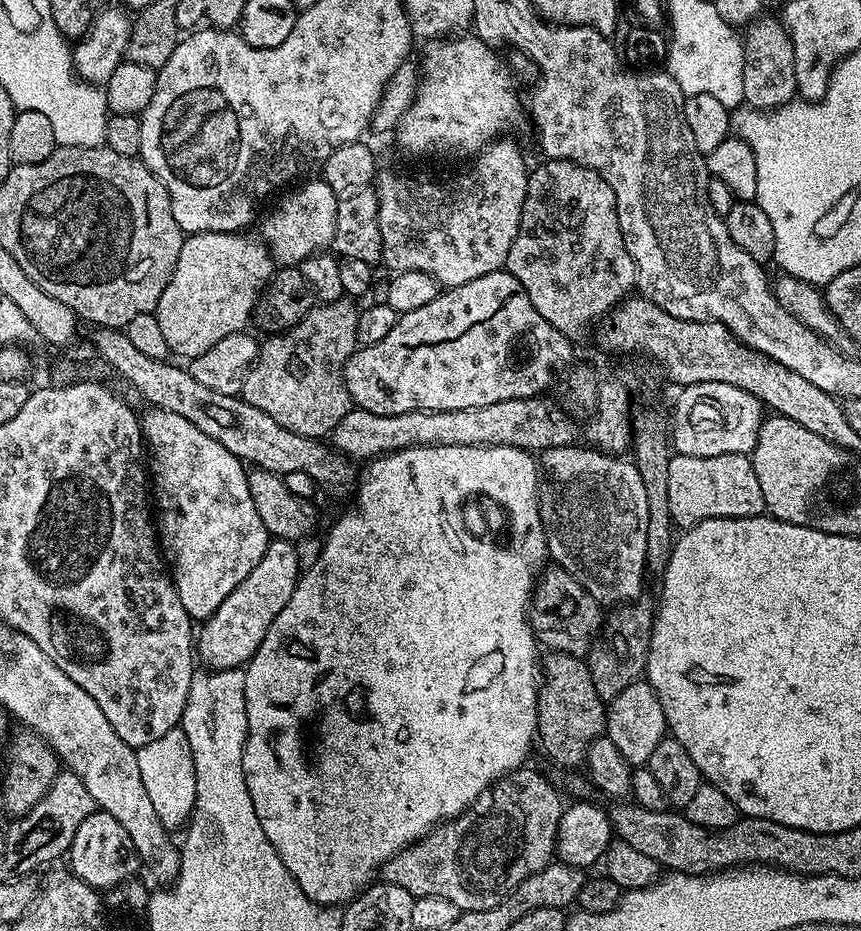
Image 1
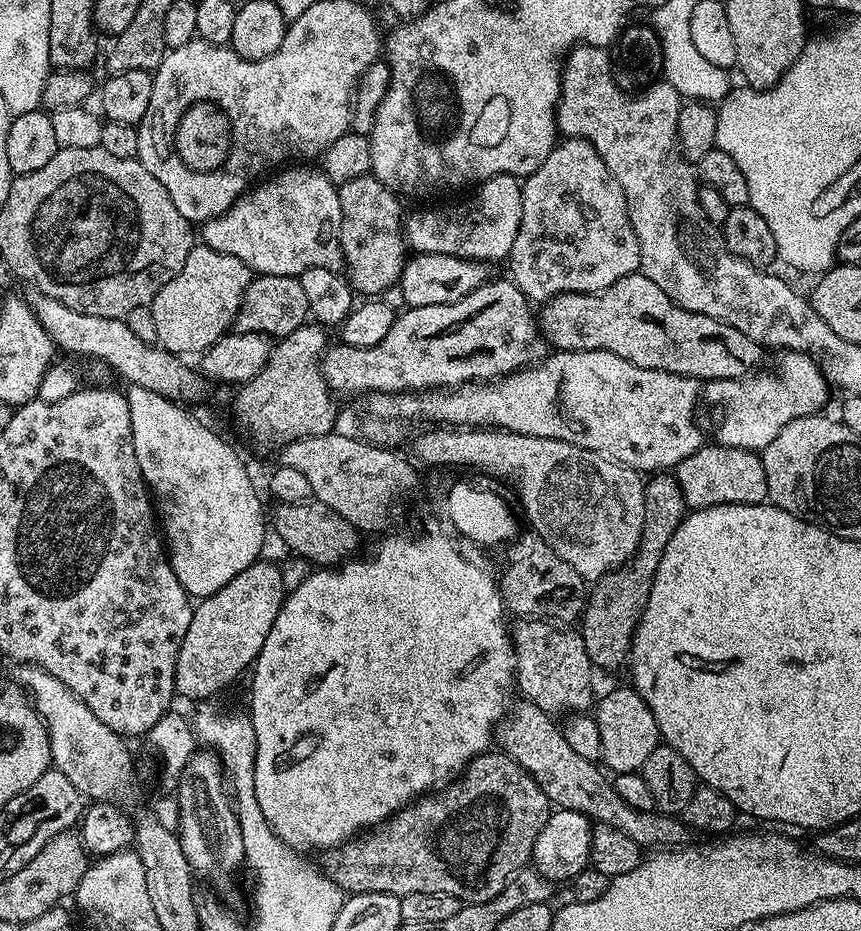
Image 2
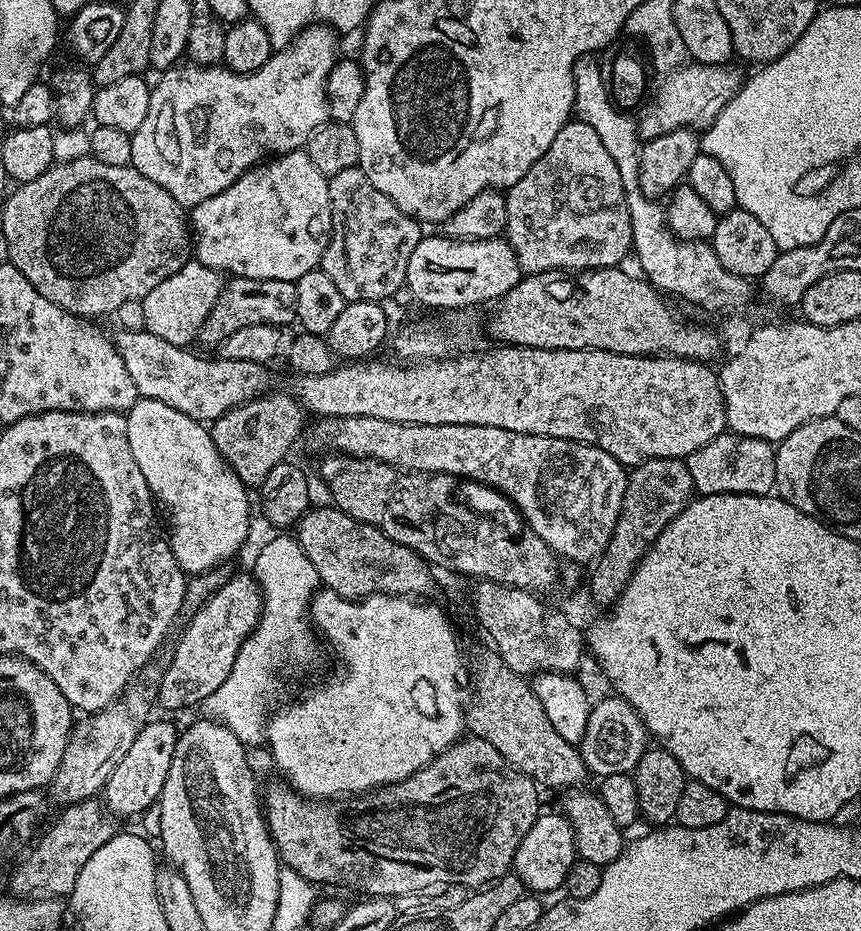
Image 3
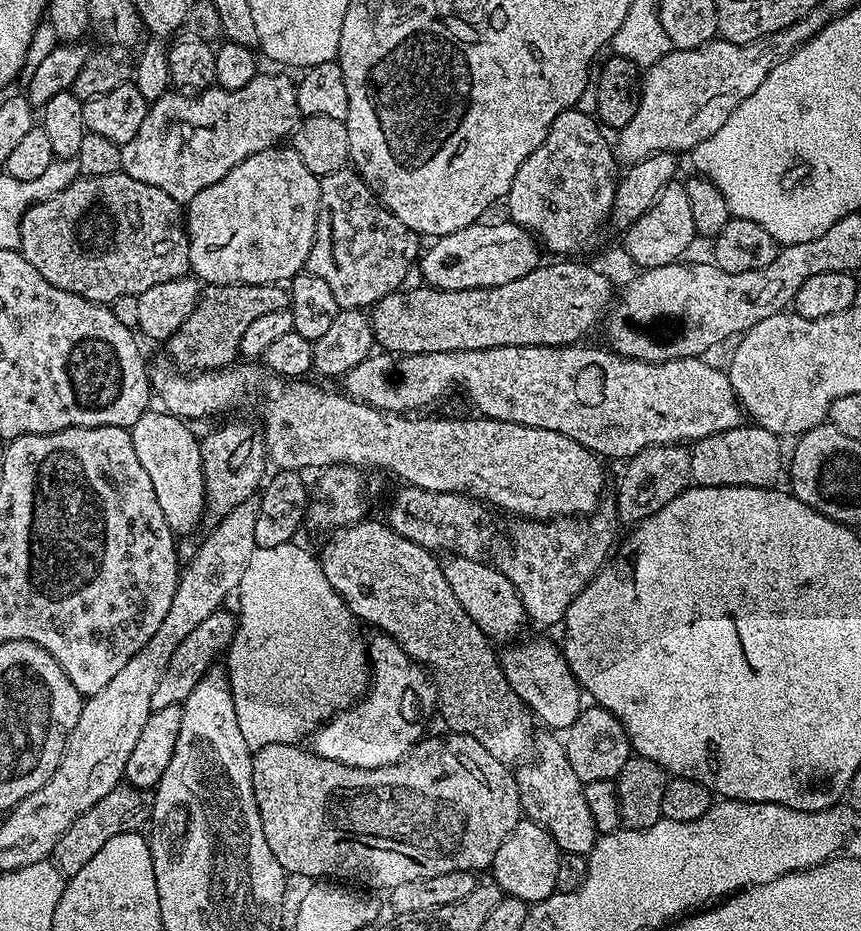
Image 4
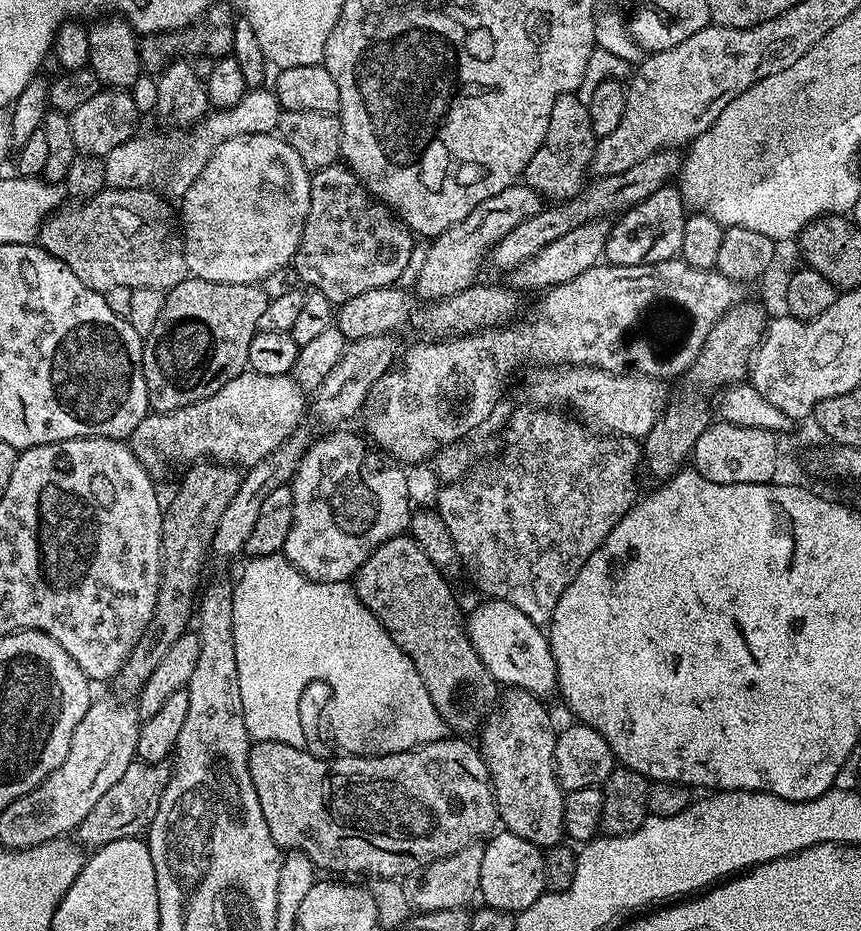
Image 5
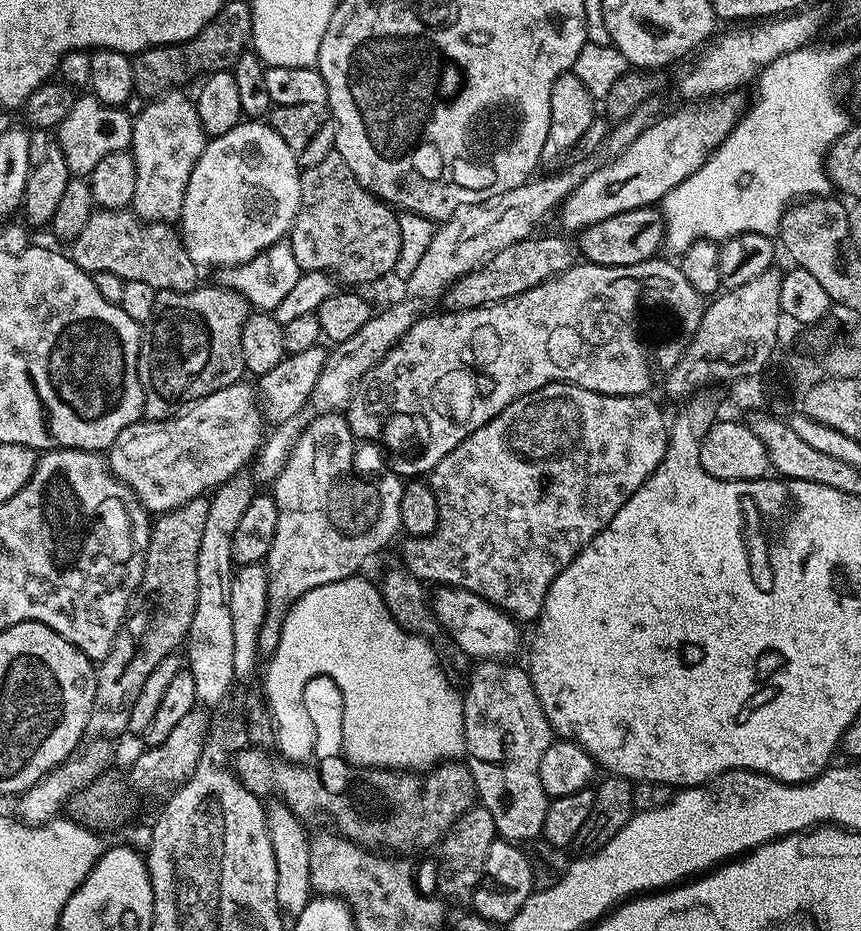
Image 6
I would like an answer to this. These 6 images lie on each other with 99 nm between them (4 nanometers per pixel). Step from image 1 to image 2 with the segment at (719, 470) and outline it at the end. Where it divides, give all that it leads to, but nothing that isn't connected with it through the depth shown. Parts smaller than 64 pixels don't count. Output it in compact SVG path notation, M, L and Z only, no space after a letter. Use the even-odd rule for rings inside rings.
M715 442L705 443L690 458L677 464L674 475L689 509L719 504L763 504L768 499L763 459L751 448L731 448Z

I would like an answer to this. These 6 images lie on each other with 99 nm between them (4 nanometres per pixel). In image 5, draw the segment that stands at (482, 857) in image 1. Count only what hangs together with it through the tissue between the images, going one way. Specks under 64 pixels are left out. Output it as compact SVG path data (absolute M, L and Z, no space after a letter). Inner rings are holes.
M451 738L435 740L405 752L385 752L365 756L348 754L343 757L345 760L341 764L332 764L329 768L322 757L308 752L307 747L295 748L273 740L255 741L248 750L248 769L250 778L254 782L254 790L258 794L258 802L262 806L262 818L266 818L266 826L270 830L270 838L281 850L295 850L308 855L317 869L325 868L328 874L334 874L330 872L361 872L364 876L372 876L371 878L401 878L400 876L408 876L411 872L419 873L429 864L438 862L450 854L458 854L458 850L469 848L472 844L480 844L497 831L496 798L492 791L488 767L484 757L480 754L479 747L473 741L471 744L470 741L464 740L468 738L456 739L460 740L451 740Z

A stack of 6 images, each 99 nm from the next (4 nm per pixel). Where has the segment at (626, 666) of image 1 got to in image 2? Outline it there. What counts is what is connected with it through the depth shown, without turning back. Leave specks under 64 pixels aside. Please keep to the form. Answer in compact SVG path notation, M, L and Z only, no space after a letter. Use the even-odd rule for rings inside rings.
M649 475L644 485L644 521L636 552L627 564L612 569L591 585L578 624L586 654L597 669L616 668L623 660L625 663L629 659L632 638L636 635L636 625L640 623L640 615L648 601L658 562L666 550L666 542L685 515L686 505L675 475Z

